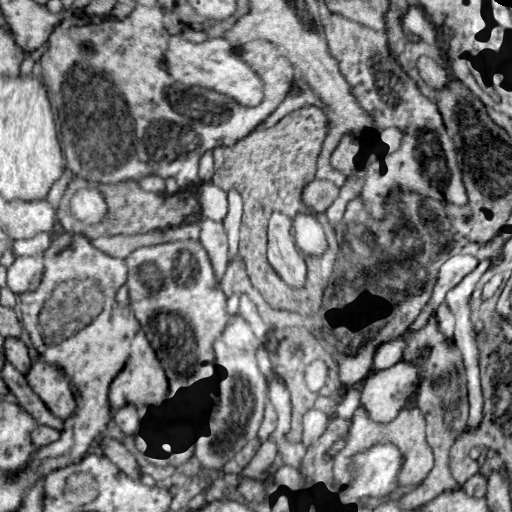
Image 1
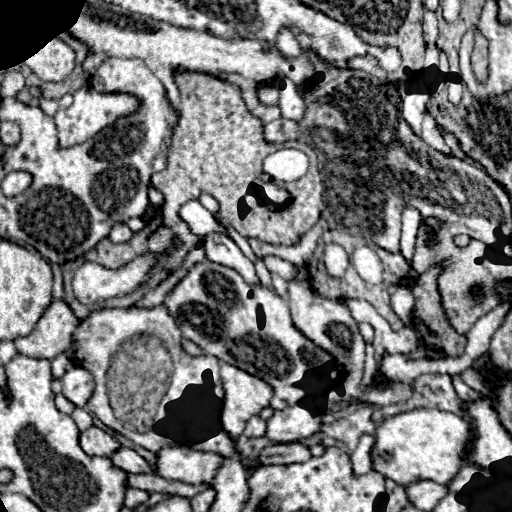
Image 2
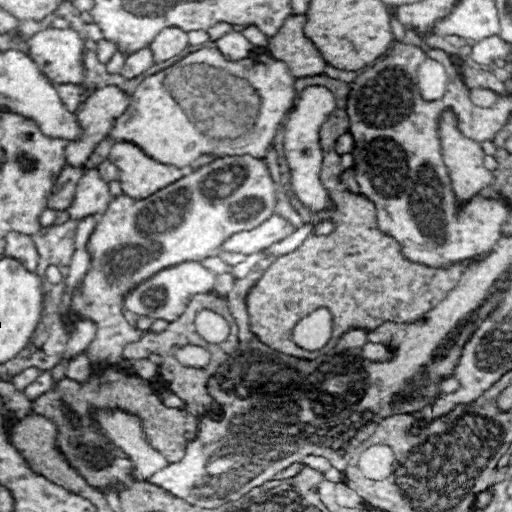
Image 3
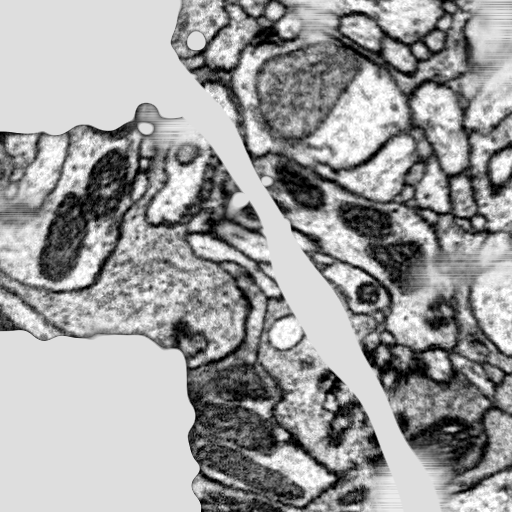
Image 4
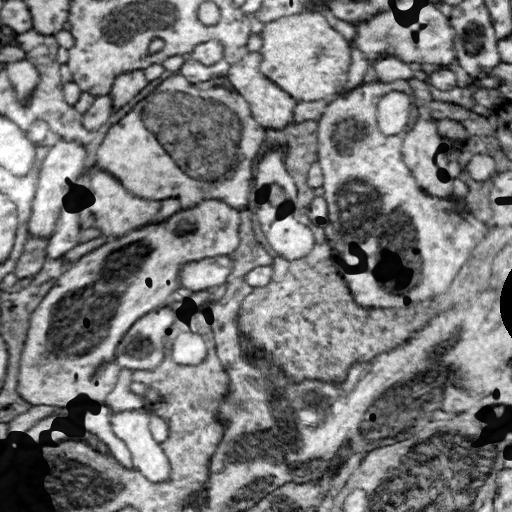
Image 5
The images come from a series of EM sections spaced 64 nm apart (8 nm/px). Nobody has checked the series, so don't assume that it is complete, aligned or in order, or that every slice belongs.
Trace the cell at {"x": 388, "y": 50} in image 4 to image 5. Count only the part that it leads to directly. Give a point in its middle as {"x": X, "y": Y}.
{"x": 104, "y": 105}

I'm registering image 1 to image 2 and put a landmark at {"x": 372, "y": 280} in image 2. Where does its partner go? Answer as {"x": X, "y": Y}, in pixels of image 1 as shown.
{"x": 312, "y": 388}

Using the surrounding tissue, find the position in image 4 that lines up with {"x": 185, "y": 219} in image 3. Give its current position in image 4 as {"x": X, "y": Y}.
{"x": 336, "y": 222}

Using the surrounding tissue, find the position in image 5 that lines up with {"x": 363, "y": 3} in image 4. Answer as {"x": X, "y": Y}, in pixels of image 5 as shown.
{"x": 127, "y": 50}

